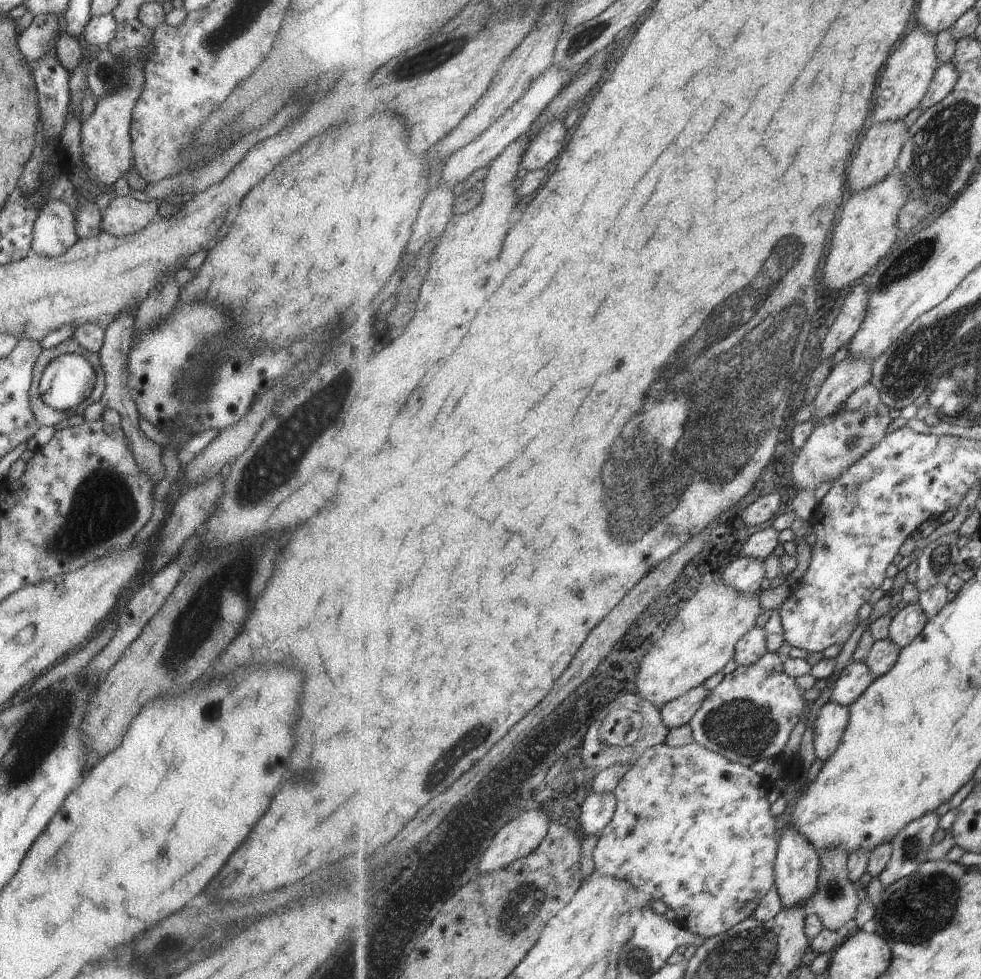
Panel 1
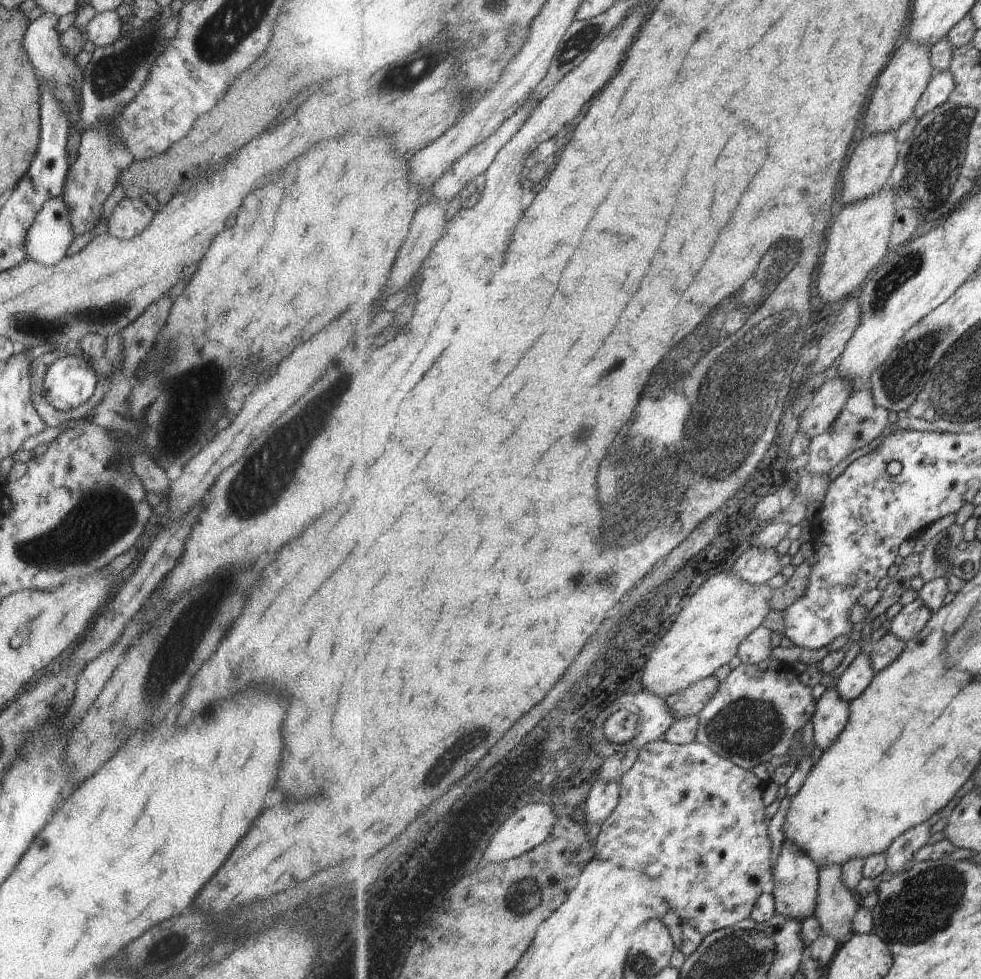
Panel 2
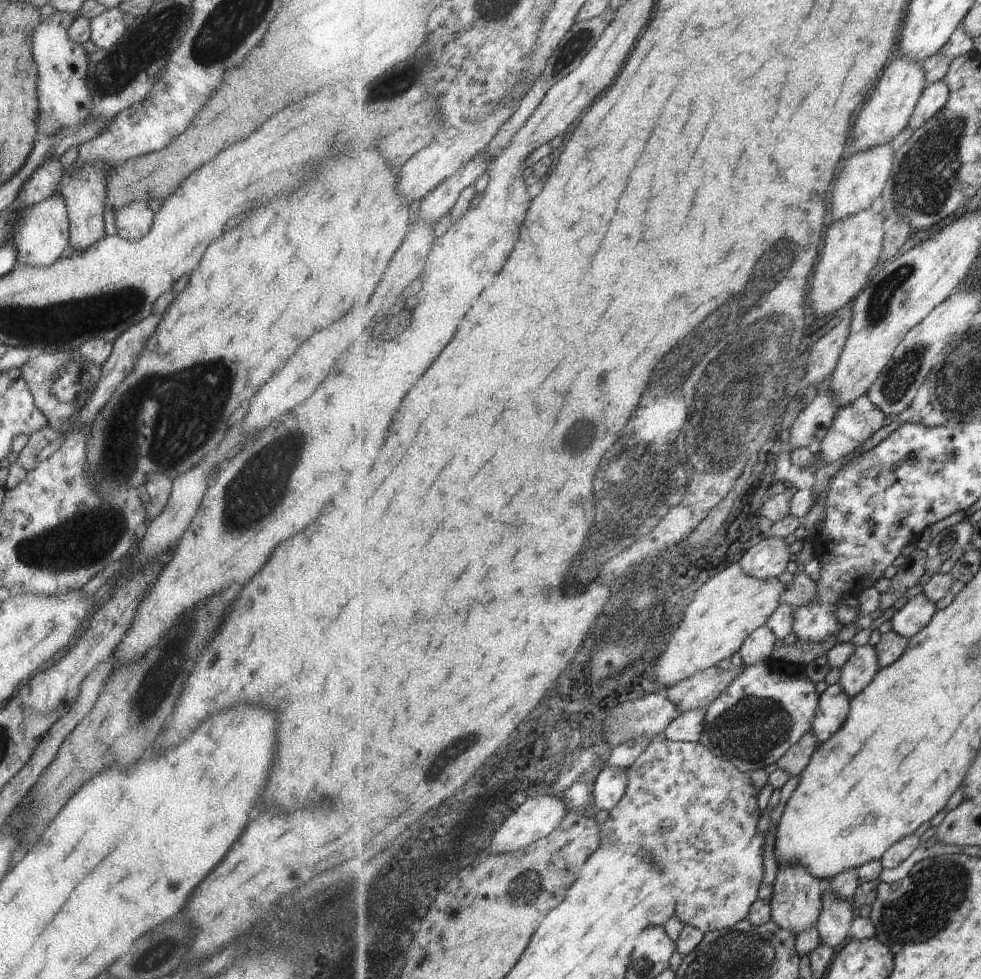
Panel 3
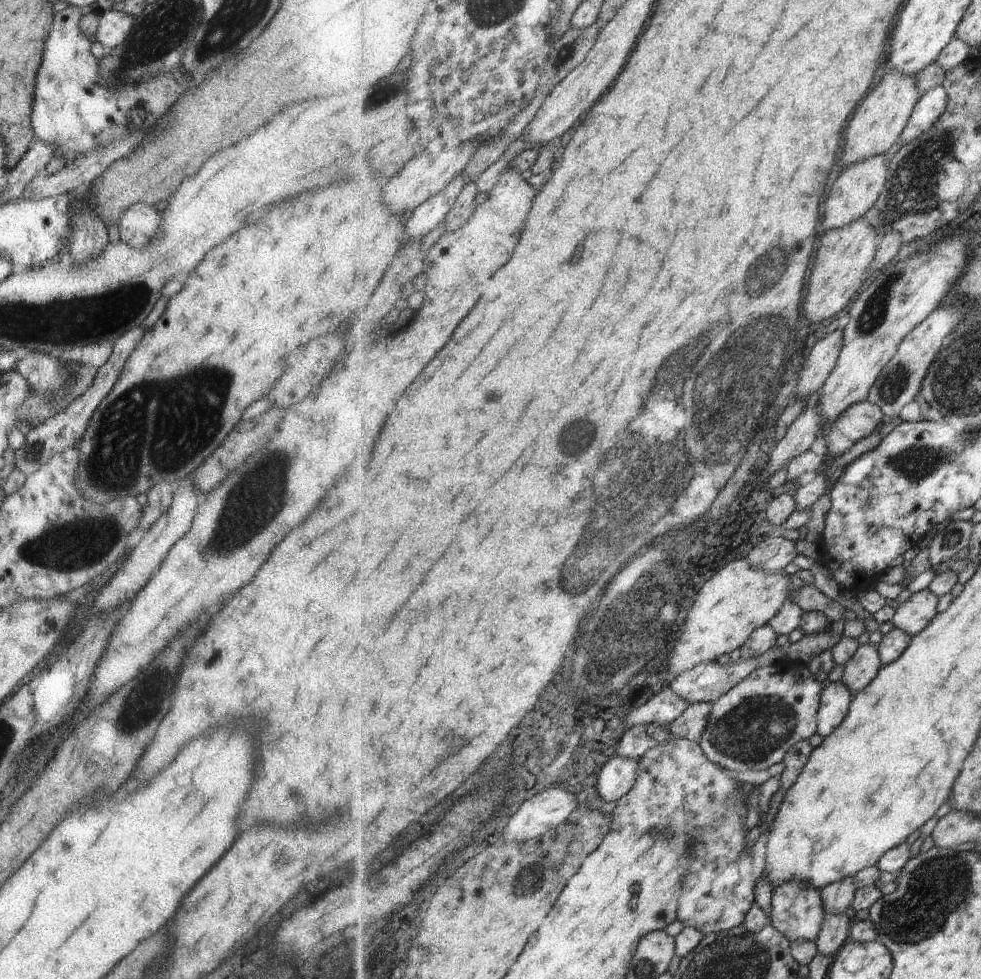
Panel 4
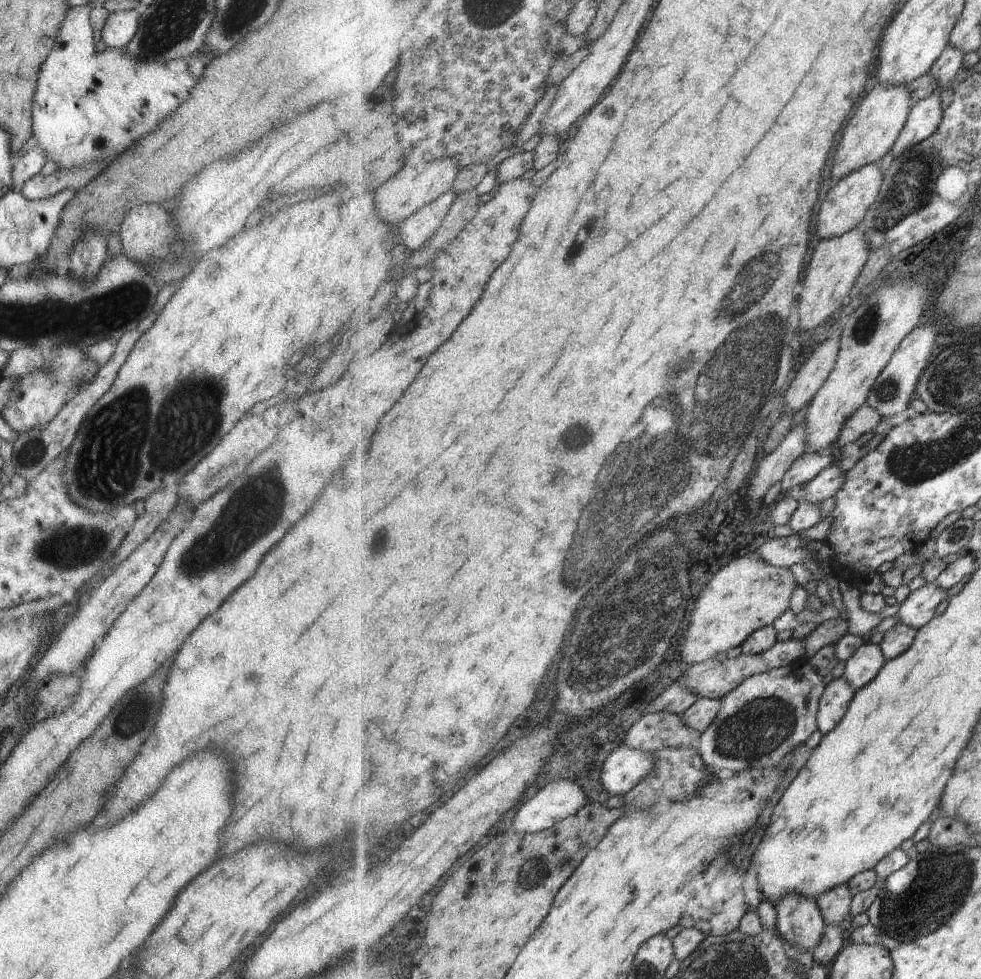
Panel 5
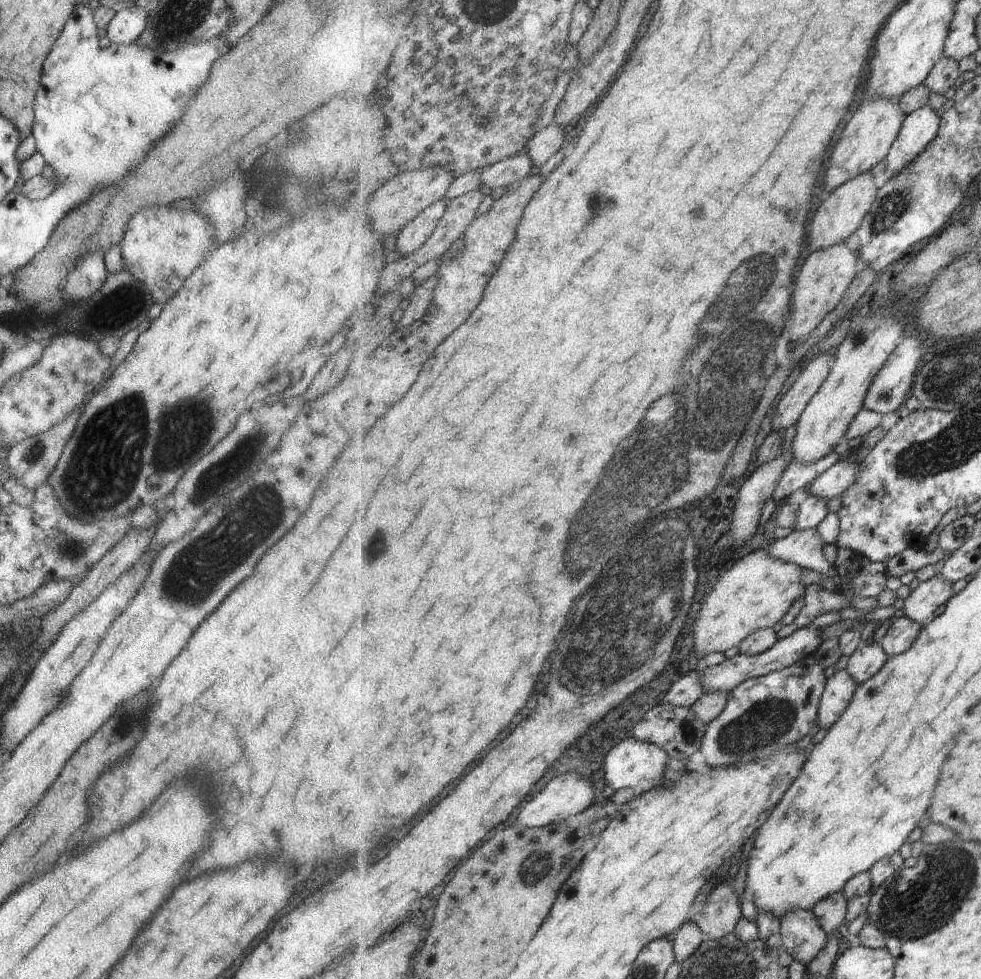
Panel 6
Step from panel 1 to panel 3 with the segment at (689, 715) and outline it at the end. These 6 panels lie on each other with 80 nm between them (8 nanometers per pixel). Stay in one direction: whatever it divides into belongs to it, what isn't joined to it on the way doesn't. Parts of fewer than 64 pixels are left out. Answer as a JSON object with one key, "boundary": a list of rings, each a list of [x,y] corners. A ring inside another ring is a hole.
{"boundary":[[[742,662],[742,665],[732,666],[729,669],[711,667],[674,684],[673,687],[665,690],[665,693],[683,713],[706,709],[730,687],[734,680],[741,676],[746,666],[749,665]]]}

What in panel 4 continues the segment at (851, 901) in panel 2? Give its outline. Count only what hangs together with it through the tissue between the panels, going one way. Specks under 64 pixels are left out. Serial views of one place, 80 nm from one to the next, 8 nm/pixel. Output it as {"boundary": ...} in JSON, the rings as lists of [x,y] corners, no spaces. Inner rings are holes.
{"boundary":[[[826,913],[819,938],[815,941],[817,952],[834,958],[844,947],[843,944],[849,938],[851,921],[854,919],[851,913],[831,914]]]}

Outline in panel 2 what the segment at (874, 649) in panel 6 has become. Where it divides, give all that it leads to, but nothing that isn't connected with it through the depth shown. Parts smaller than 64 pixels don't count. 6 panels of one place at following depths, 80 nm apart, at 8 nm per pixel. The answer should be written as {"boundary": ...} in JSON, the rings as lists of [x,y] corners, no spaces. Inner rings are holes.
{"boundary":[[[860,652],[838,678],[837,694],[847,702],[856,700],[870,688],[876,674],[869,654]]]}

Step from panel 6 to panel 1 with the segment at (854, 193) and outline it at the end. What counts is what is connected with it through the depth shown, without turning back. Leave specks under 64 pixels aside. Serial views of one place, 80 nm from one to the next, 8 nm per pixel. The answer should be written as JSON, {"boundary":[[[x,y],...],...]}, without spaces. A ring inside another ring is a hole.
{"boundary":[[[903,119],[879,122],[873,124],[867,131],[861,146],[858,148],[859,152],[856,154],[855,160],[851,162],[851,168],[849,168],[849,193],[872,188],[875,184],[886,180],[887,176],[893,174],[894,171],[897,171],[898,161],[908,140],[910,129],[905,126]]]}

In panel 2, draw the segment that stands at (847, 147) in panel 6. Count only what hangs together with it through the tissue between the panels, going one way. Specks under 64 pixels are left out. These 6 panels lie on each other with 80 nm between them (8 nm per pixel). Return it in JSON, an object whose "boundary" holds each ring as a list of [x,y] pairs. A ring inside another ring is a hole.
{"boundary":[[[907,40],[900,45],[893,56],[893,62],[889,62],[889,66],[883,70],[883,76],[879,76],[879,80],[875,82],[875,92],[871,94],[871,104],[863,120],[865,128],[862,139],[873,134],[899,130],[905,122],[911,120],[918,102],[927,92],[927,87],[933,78],[935,66],[931,64],[931,49],[931,46],[919,44],[915,40]]]}

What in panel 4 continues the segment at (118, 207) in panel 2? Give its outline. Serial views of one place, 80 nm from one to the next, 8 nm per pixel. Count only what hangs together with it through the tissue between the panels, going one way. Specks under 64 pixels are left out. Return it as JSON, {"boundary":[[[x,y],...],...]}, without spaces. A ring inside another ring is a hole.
{"boundary":[[[131,204],[117,222],[120,241],[133,248],[145,246],[156,234],[161,219],[161,212],[154,205]]]}

